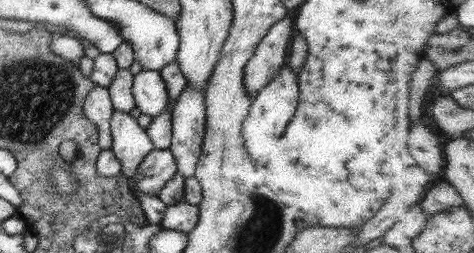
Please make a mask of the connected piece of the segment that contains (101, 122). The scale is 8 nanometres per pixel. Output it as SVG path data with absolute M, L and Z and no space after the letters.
M94 86L82 103L82 111L91 115L92 124L96 124L98 130L98 142L96 143L101 151L110 150L111 147L111 131L109 121L113 107L109 98L109 91L100 86Z

